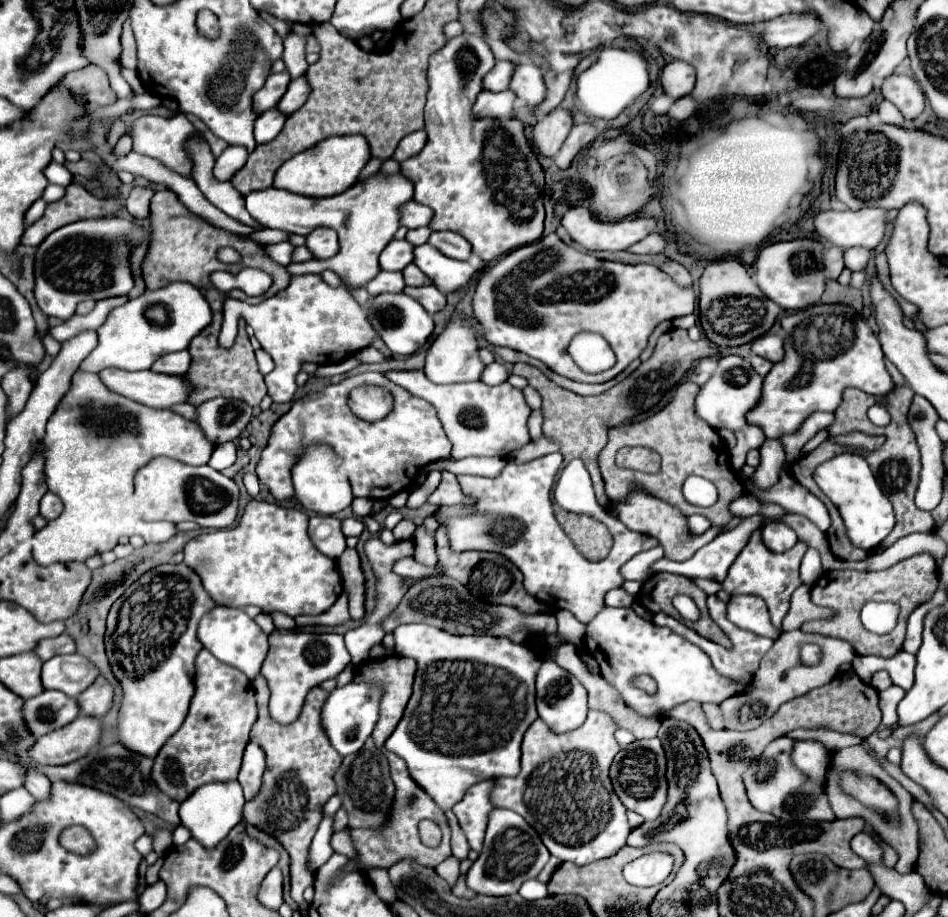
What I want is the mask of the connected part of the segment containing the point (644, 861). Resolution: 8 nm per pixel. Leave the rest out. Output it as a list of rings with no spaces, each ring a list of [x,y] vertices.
[[[651,852],[629,862],[623,870],[623,876],[629,884],[635,886],[657,886],[669,876],[671,868],[673,868],[673,858],[669,854]]]

